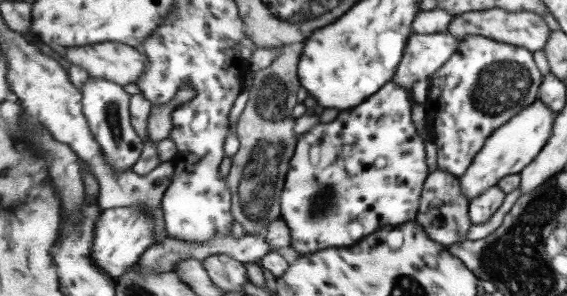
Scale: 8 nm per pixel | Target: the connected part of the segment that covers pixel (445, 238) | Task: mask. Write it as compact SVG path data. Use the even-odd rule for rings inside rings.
M436 169L429 174L423 188L420 214L416 221L429 232L429 236L447 246L453 243L465 241L467 230L473 223L470 218L470 201L461 190L459 177L447 172L447 170Z

